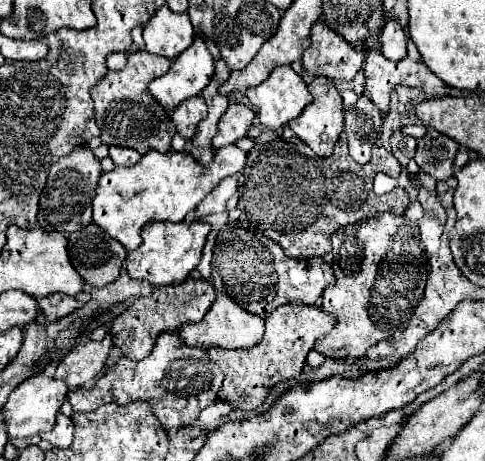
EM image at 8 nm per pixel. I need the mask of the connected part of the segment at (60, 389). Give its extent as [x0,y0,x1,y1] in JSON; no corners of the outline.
[4,375,66,439]

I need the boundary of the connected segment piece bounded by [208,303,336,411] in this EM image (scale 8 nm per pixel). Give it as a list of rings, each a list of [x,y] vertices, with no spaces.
[[[286,303],[276,311],[272,311],[272,315],[266,317],[264,321],[266,321],[264,337],[258,345],[250,349],[238,349],[238,351],[208,349],[210,359],[224,373],[224,385],[218,391],[218,399],[228,403],[232,409],[252,411],[266,401],[274,385],[298,379],[308,351],[314,347],[318,337],[322,337],[334,327],[336,317],[324,313],[322,307],[306,307],[304,303]]]

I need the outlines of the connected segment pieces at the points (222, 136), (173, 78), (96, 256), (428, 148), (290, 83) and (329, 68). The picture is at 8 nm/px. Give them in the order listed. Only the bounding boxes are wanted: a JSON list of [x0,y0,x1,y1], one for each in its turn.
[[212,103,254,149],[148,35,212,111],[68,223,126,289],[414,127,460,181],[246,65,312,129],[302,21,364,81]]

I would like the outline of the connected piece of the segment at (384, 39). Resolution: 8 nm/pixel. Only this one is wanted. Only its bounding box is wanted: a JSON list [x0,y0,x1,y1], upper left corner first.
[380,19,408,61]

